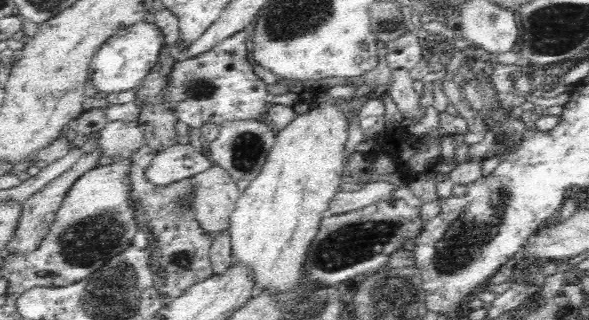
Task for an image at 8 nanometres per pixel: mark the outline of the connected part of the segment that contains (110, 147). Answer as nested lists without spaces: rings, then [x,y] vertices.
[[[110,122],[97,136],[102,155],[113,160],[131,158],[131,152],[145,142],[143,128],[137,122]]]

